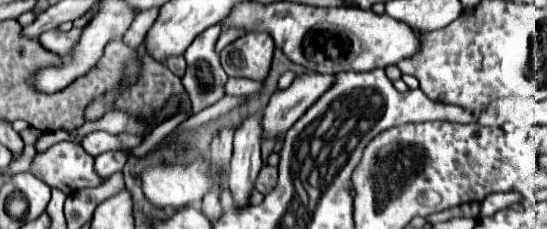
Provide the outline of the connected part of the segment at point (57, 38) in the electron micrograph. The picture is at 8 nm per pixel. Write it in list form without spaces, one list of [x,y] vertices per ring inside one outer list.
[[[73,27],[69,33],[63,33],[63,31],[59,31],[59,29],[51,29],[51,31],[43,33],[43,35],[39,37],[39,41],[41,41],[43,47],[47,47],[49,51],[55,51],[55,53],[59,53],[59,55],[69,55],[69,51],[77,45],[79,37],[81,37],[81,29],[75,29],[75,27]]]

